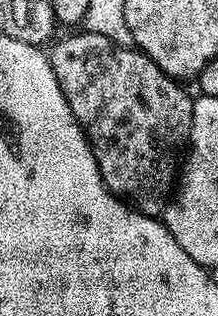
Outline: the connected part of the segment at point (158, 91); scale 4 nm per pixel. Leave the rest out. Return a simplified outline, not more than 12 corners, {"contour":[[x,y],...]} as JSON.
{"contour":[[81,29],[48,48],[107,189],[164,216],[193,99]]}

